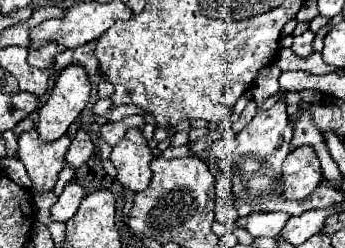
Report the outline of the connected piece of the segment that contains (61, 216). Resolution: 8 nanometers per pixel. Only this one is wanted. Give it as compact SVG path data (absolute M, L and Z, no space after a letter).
M67 183L63 193L59 195L57 203L51 207L51 219L53 221L61 221L61 223L67 223L79 209L81 205L81 199L83 199L85 191L81 185L77 183Z

